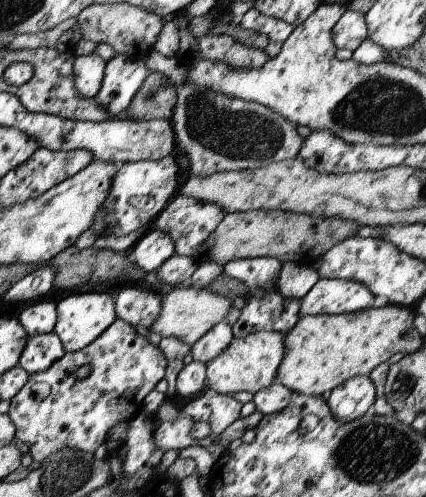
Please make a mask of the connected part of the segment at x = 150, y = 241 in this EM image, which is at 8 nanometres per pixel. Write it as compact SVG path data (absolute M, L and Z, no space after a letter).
M151 227L131 248L134 262L144 270L159 269L175 253L174 242L168 234Z

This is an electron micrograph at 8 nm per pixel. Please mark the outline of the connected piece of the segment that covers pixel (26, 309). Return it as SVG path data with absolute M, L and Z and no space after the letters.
M44 300L21 306L19 321L28 336L48 334L54 330L57 321L56 305Z

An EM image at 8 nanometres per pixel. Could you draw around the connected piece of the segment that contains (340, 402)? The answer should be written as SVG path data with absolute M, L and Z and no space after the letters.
M354 376L334 388L327 400L332 416L344 424L364 416L376 398L374 383L369 376Z

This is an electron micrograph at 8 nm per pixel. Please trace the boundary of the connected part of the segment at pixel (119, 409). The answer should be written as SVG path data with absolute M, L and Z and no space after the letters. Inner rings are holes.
M116 319L86 348L66 353L46 372L30 375L7 412L16 427L15 437L28 446L34 467L70 446L94 454L108 441L111 428L144 412L144 398L164 378L168 363L162 347L139 335L131 324ZM88 362L92 363L90 376L80 380L76 370Z

